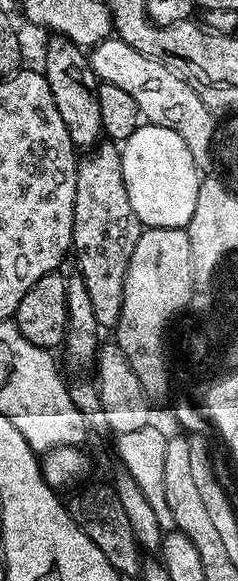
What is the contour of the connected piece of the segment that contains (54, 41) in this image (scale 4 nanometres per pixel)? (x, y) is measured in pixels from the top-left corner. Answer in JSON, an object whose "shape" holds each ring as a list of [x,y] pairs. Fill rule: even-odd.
{"shape":[[[55,36],[47,44],[41,71],[47,77],[49,90],[53,90],[53,102],[57,102],[57,114],[61,114],[65,130],[69,130],[69,138],[75,143],[76,149],[87,150],[100,143],[103,130],[101,106],[97,106],[95,101],[97,81],[91,69],[88,53],[71,40]]]}

